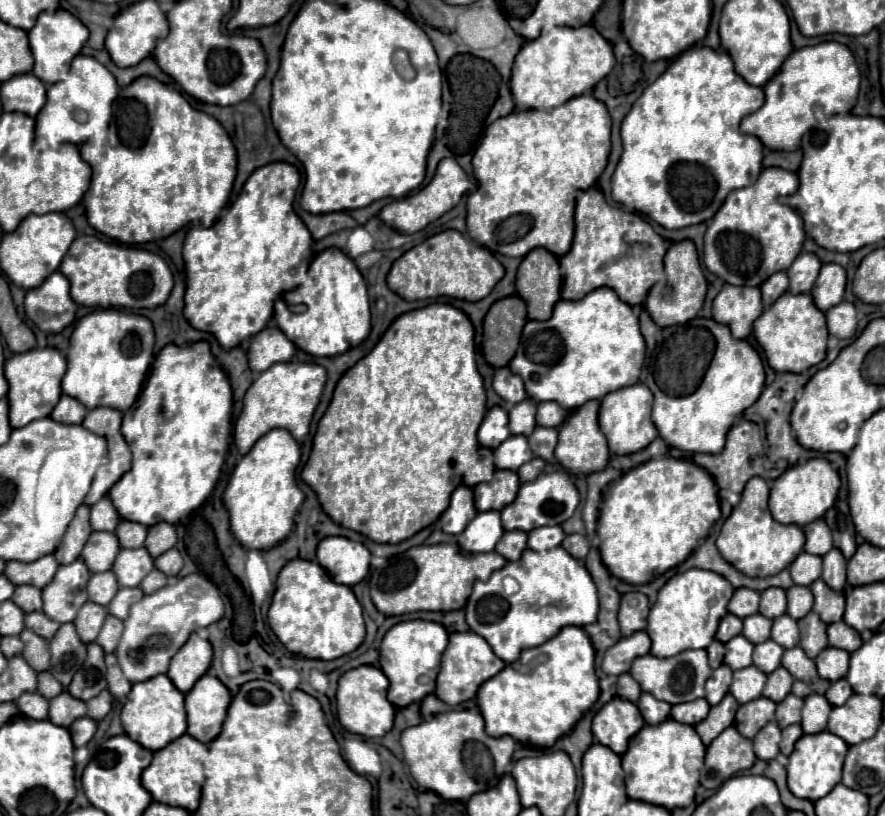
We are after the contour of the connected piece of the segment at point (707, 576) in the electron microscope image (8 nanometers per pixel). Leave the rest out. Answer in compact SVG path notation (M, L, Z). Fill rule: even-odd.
M693 568L683 574L675 574L659 590L657 602L647 617L647 634L651 638L651 654L659 658L675 656L689 648L707 648L717 632L719 620L727 614L727 604L733 596L733 586L713 574L711 570Z

